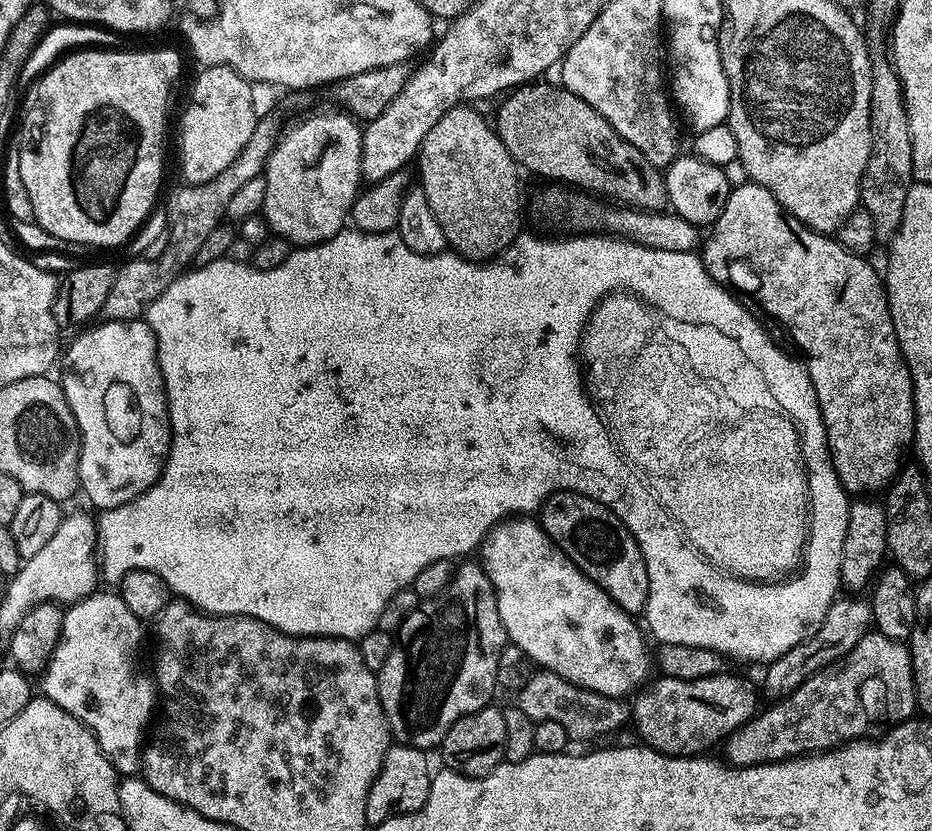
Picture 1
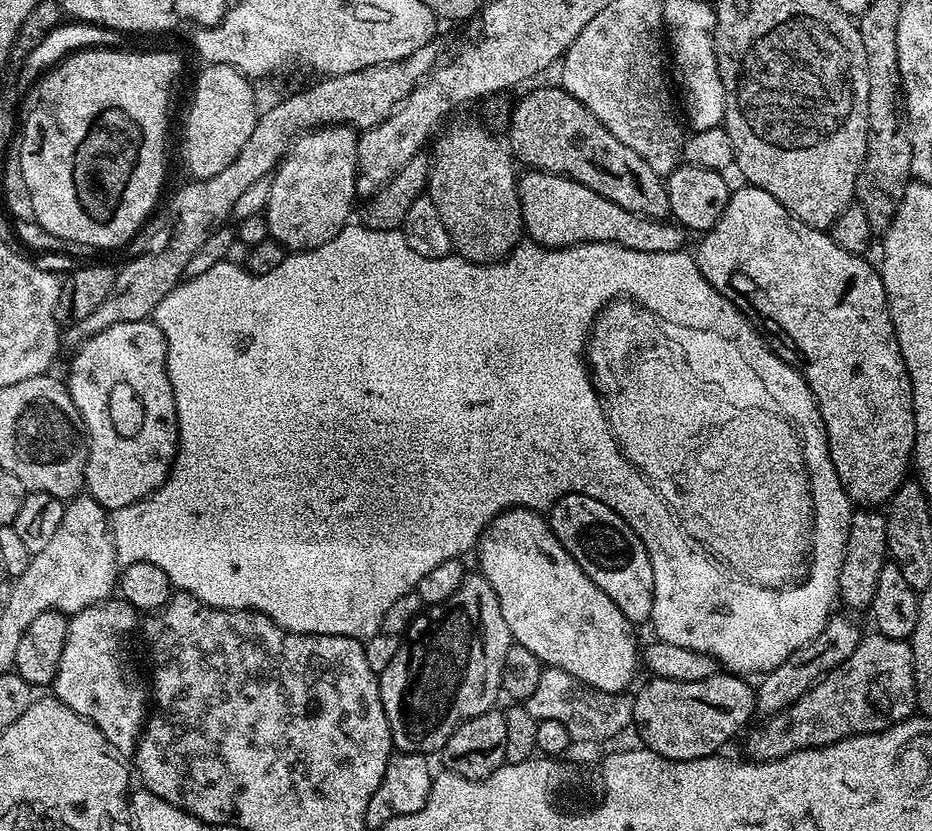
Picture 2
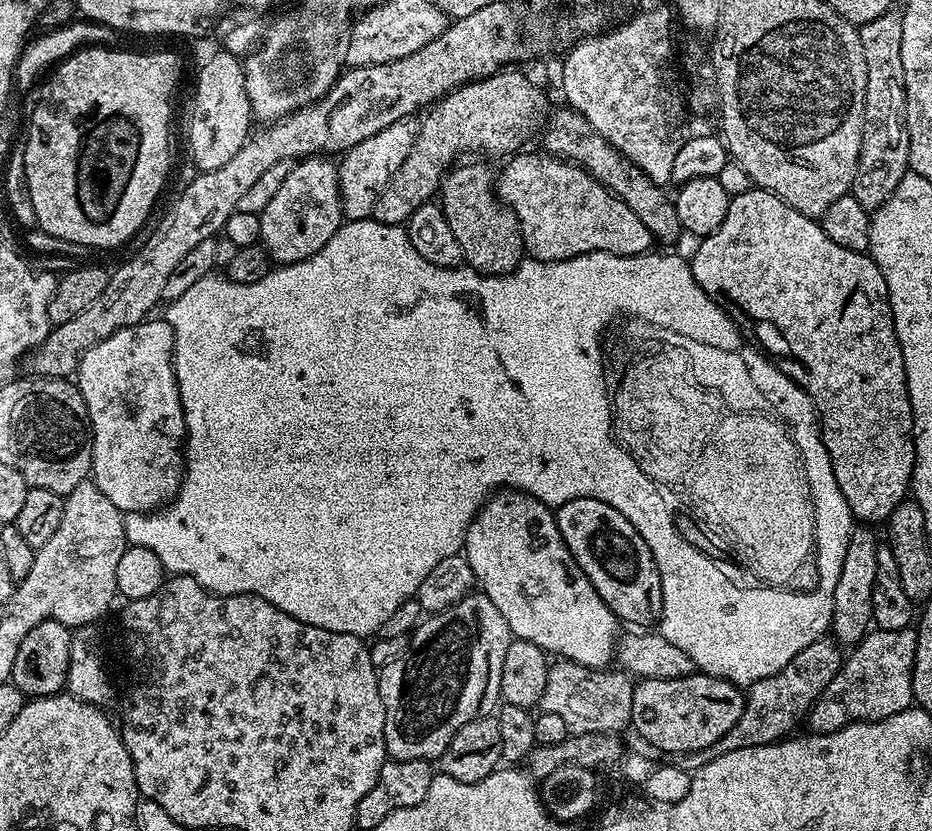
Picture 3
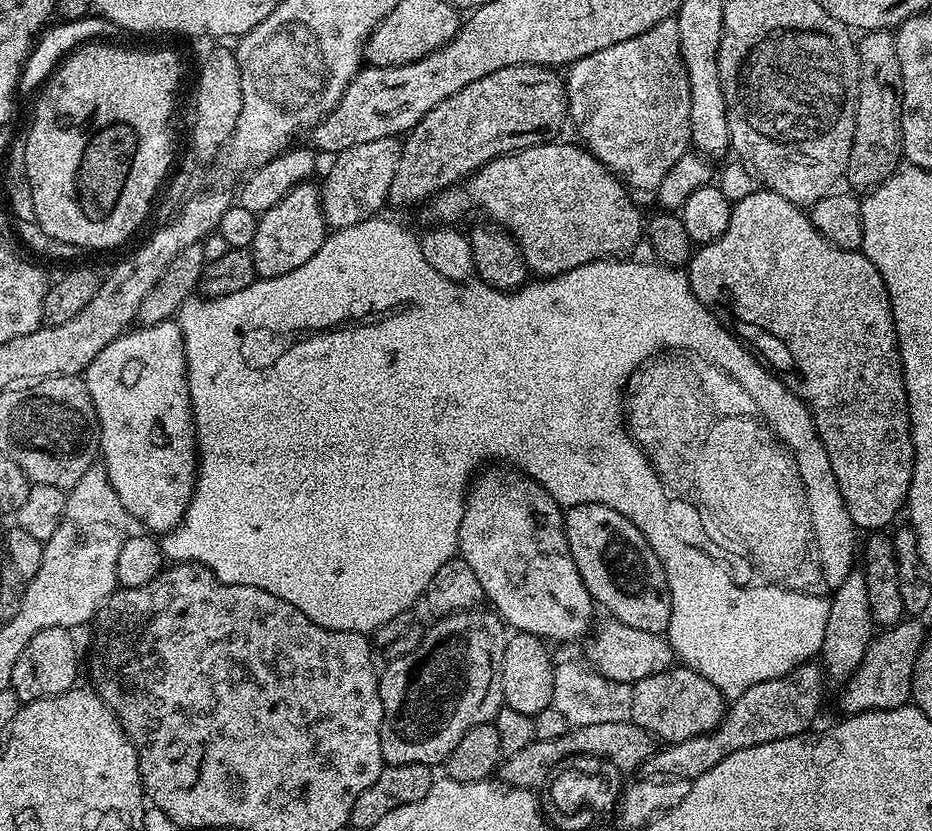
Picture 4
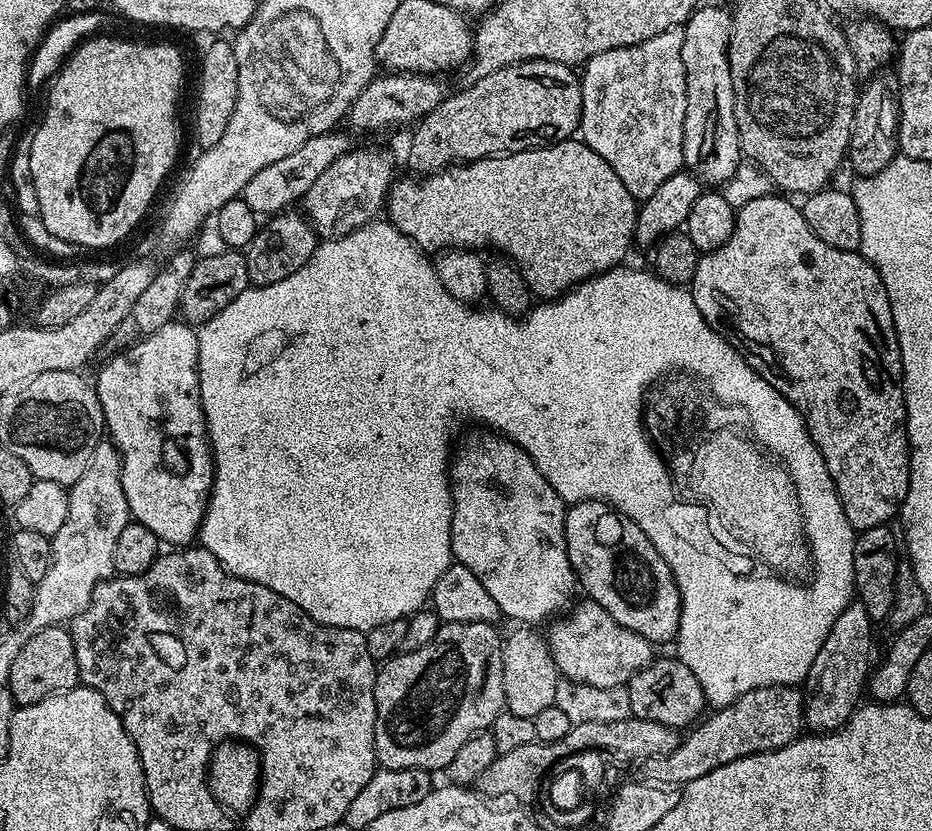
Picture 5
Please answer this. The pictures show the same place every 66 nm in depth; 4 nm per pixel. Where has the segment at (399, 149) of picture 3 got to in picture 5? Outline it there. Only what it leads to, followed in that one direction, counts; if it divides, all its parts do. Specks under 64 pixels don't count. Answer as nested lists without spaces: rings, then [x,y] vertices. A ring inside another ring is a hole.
[[[355,148],[344,152],[342,158],[330,162],[330,166],[326,166],[326,170],[322,170],[322,174],[318,174],[314,186],[310,186],[310,190],[304,195],[302,208],[305,208],[303,211],[306,213],[306,219],[316,231],[317,237],[333,240],[339,236],[350,234],[362,227],[363,224],[371,224],[381,215],[382,209],[385,207],[388,190],[394,183],[391,154],[375,152],[372,148]]]

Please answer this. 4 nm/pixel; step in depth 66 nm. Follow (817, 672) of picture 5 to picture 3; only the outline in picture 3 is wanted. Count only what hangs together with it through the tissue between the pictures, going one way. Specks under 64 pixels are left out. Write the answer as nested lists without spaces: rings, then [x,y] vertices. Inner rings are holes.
[[[853,527],[850,542],[846,546],[846,558],[842,558],[842,570],[838,574],[838,586],[830,589],[832,597],[831,635],[841,646],[855,646],[867,636],[872,623],[872,599],[874,598],[874,574],[878,574],[878,550],[881,545],[871,527]]]

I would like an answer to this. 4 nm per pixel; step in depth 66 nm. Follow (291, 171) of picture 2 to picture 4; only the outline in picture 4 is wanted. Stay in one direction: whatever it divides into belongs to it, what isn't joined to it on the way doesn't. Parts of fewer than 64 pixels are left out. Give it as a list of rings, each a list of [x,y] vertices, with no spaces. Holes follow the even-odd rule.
[[[312,182],[294,186],[286,198],[278,202],[278,206],[270,206],[270,210],[259,213],[258,234],[254,234],[250,249],[256,263],[257,277],[265,280],[290,274],[290,270],[303,266],[314,258],[314,254],[318,254],[329,234],[330,229],[324,221],[324,211],[320,205],[320,188],[312,185]]]

